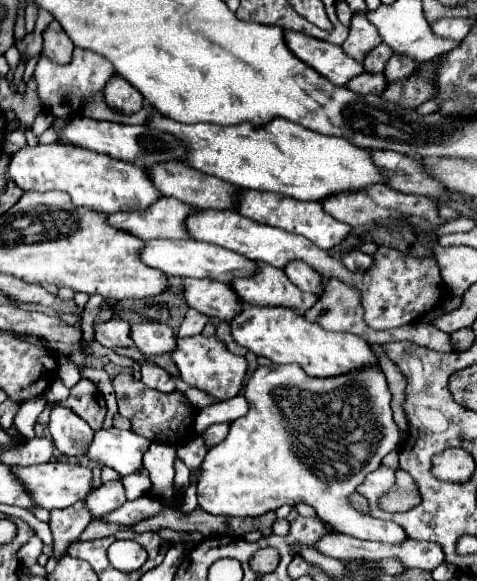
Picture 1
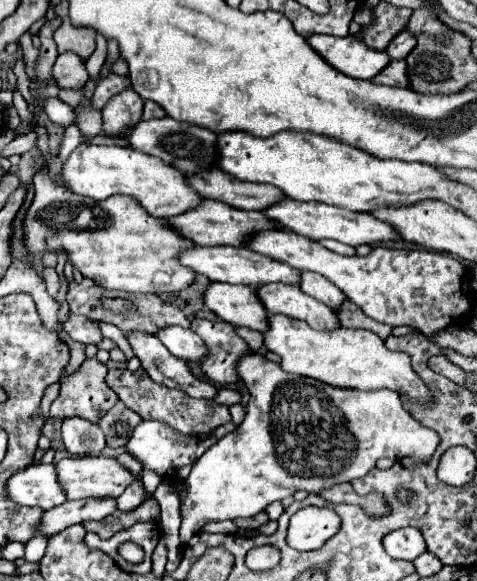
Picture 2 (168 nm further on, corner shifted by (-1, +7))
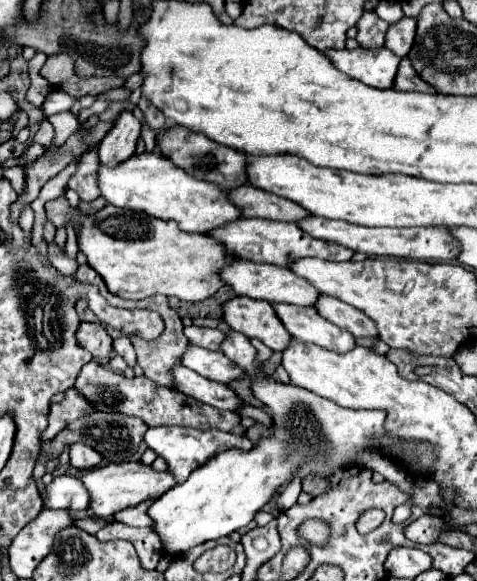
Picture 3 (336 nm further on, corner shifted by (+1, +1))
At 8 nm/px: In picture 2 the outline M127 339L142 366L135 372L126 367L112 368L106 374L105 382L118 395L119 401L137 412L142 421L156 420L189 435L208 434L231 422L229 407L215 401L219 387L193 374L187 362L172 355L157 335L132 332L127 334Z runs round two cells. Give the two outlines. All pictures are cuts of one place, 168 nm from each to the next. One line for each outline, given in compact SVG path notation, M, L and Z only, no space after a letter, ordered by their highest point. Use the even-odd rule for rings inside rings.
M132 332L127 334L127 339L129 344L132 345L134 355L142 363L142 369L149 374L152 380L159 384L165 384L167 388L182 390L182 392L186 392L192 398L215 401L219 387L209 380L203 380L198 378L196 374L193 374L188 364L186 364L187 362L172 355L172 352L164 347L164 344L161 344L157 335L151 335L146 332Z
M126 367L112 368L106 374L105 382L118 395L119 401L137 412L142 417L142 421L156 420L172 426L182 434L208 434L232 420L228 406L212 400L192 398L182 390L167 388L165 384L152 380L142 367L135 372L127 370Z

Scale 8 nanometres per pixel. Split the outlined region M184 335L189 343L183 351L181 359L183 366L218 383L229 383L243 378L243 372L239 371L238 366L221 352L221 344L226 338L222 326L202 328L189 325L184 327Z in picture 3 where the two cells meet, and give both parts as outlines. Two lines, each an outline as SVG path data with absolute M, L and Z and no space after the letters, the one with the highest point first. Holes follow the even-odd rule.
M189 325L184 327L184 335L188 338L189 343L215 351L221 351L221 344L226 338L225 330L222 326L218 328L202 328L202 326Z
M194 343L187 344L181 364L190 368L190 371L218 383L229 383L243 378L243 372L239 371L238 366L235 366L223 352L208 350Z

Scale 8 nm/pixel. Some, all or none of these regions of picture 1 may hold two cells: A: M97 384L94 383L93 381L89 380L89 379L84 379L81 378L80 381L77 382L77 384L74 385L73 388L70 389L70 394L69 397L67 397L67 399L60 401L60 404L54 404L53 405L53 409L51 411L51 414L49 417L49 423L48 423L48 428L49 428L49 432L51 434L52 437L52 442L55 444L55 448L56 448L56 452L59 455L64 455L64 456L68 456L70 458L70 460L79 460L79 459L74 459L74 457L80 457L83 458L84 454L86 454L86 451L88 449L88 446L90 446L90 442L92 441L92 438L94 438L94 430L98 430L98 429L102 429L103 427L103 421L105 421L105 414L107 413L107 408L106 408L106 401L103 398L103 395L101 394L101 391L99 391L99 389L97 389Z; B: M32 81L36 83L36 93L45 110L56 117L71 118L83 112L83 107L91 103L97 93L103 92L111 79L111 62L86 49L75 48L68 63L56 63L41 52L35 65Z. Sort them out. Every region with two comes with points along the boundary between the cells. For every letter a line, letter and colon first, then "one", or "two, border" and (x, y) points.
A: two, border (59, 404), (70, 408), (78, 414), (93, 430)
B: one

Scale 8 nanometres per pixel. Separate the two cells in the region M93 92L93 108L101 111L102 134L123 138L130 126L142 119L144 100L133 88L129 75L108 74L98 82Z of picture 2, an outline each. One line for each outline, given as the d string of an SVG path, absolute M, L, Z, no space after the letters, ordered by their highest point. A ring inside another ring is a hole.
M108 74L98 82L97 88L93 92L91 105L93 105L93 108L97 108L97 111L101 111L110 99L127 88L131 88L129 75Z
M127 88L116 94L101 109L103 117L102 134L123 138L130 126L135 126L142 119L144 100L133 88Z

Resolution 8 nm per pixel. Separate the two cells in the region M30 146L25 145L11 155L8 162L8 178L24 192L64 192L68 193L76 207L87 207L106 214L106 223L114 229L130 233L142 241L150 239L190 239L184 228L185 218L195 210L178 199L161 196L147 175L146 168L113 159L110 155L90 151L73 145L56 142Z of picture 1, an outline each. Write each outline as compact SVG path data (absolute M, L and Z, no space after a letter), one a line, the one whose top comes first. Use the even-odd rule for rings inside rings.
M56 142L30 146L25 145L11 155L8 162L8 178L24 192L64 192L68 193L76 207L87 207L103 214L116 211L146 210L161 196L147 175L146 168L135 164L113 159L110 155L90 151L73 145Z
M160 196L146 210L116 211L106 214L106 223L114 229L130 233L142 241L150 239L190 239L184 228L185 218L195 210L195 207L187 205L178 199Z

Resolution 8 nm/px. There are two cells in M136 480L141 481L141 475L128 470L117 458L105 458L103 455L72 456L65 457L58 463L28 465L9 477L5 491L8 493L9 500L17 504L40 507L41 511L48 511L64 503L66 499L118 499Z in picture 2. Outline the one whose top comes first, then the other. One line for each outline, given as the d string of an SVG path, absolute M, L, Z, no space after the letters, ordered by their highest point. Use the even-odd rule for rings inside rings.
M103 455L65 457L58 463L55 463L55 470L58 483L65 490L65 495L68 500L88 498L118 499L130 484L133 484L136 480L141 481L141 475L137 475L128 470L117 458L105 458Z
M55 463L35 464L13 473L5 491L9 500L24 506L40 507L41 511L55 508L67 499L57 480Z

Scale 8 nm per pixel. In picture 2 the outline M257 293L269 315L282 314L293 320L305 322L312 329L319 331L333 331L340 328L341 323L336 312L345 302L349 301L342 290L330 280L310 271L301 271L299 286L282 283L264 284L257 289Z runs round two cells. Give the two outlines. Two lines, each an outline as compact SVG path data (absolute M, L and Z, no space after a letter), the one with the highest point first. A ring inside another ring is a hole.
M301 271L299 287L307 296L311 296L335 312L349 301L340 288L316 272Z
M272 283L257 289L260 301L269 315L282 314L308 324L319 331L333 331L341 327L335 311L307 296L299 286Z

